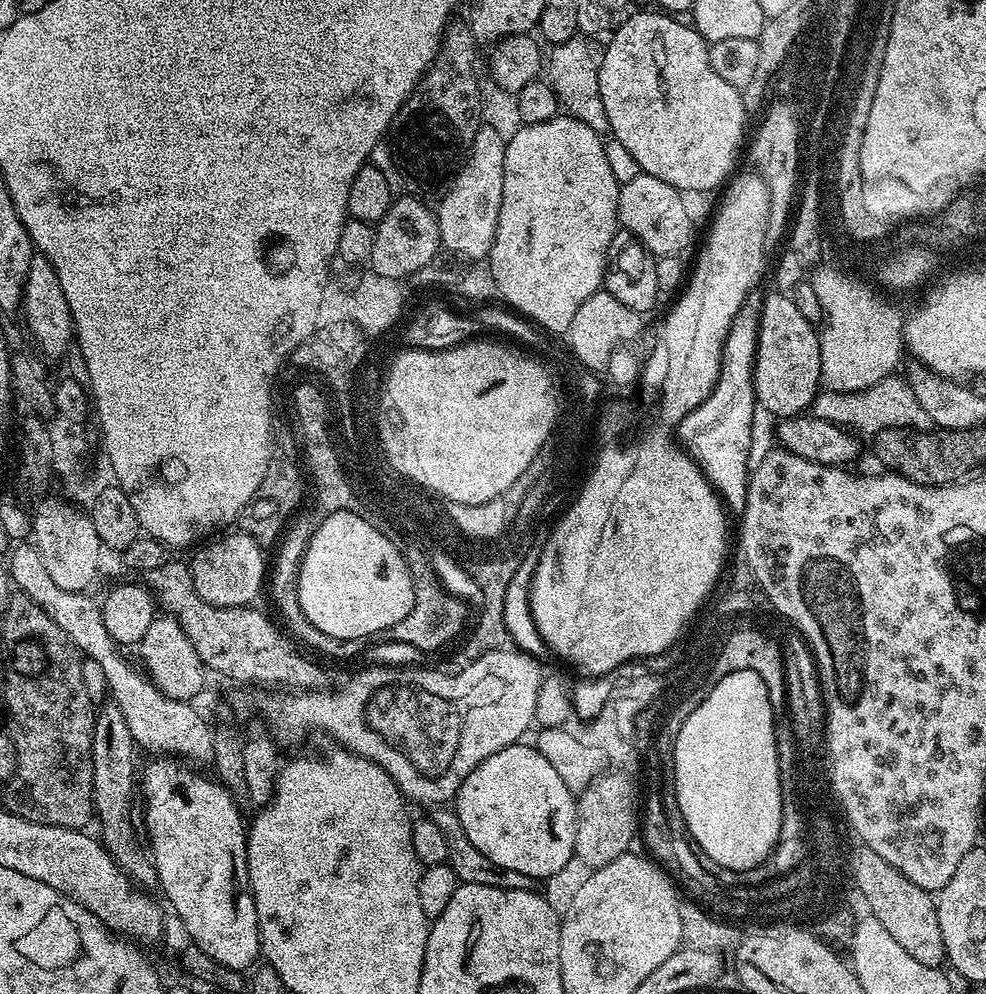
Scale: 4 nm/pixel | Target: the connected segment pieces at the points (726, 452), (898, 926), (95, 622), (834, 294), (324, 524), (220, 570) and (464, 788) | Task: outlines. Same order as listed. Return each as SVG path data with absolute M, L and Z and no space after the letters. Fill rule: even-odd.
M758 288L746 296L727 332L714 390L705 402L680 420L676 427L676 438L680 446L703 470L704 476L719 493L725 507L736 516L743 515L745 510L752 462L752 430L756 427L753 414L757 406L755 356L764 298L765 293Z
M860 852L860 860L856 860L856 876L860 876L860 888L868 892L868 898L880 915L888 931L908 948L917 960L923 960L924 966L940 968L945 963L944 943L942 942L942 926L938 926L936 900L933 893L922 890L922 886L914 886L910 878L906 878L886 858L876 860L872 852Z
M20 542L11 549L6 560L8 575L15 587L25 596L29 596L38 607L46 610L62 630L72 640L72 645L79 650L87 659L91 660L100 652L100 648L118 648L114 638L110 638L110 632L106 630L106 624L102 622L101 601L95 600L87 591L71 592L64 590L50 578L46 568L42 564L42 558L35 546L28 542ZM16 548L16 549L15 549ZM12 556L12 557L11 557Z
M820 268L810 279L823 312L818 328L821 385L830 391L864 391L893 375L900 364L900 351L906 348L902 312L900 316L871 283L863 284L836 268Z
M338 512L326 517L313 531L313 536L308 538L308 546L300 560L298 602L302 606L302 614L306 614L306 618L322 630L322 634L360 642L363 636L375 637L406 617L418 601L415 586L414 575L397 544L375 528L368 528L368 524L356 520L356 514Z
M233 530L229 536L216 540L213 544L205 543L200 553L190 560L190 571L194 590L206 602L214 606L243 608L251 605L252 600L266 584L266 564L264 568L265 549L247 532Z
M531 743L506 746L470 770L455 794L454 811L477 850L506 870L547 878L562 870L575 853L574 793Z

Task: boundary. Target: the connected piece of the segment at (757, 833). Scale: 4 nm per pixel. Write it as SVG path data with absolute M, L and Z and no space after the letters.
M746 669L730 672L718 681L678 737L678 746L674 746L672 753L676 768L671 775L678 784L674 800L694 844L712 864L734 871L748 871L764 864L780 840L786 806L780 793L776 734L777 725L767 688L758 674Z

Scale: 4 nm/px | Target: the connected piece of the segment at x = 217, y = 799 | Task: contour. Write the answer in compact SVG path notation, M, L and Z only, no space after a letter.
M152 758L144 768L144 824L148 827L148 836L152 839L152 850L150 848L150 857L157 870L159 880L159 891L164 891L166 899L172 903L172 908L176 911L178 919L184 923L184 928L188 931L188 936L193 945L201 948L205 954L215 964L221 968L233 968L238 973L243 973L244 968L251 969L253 965L261 959L260 935L258 934L258 914L254 910L254 898L248 885L248 837L246 835L246 820L240 817L241 805L233 799L228 789L220 783L219 780L211 775L203 776L195 767L181 762L176 758Z

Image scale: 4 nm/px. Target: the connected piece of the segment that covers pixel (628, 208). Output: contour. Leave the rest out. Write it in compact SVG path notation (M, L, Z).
M635 174L620 186L618 214L623 231L633 232L653 256L680 256L692 240L692 220L688 217L685 197L674 186L643 174Z

